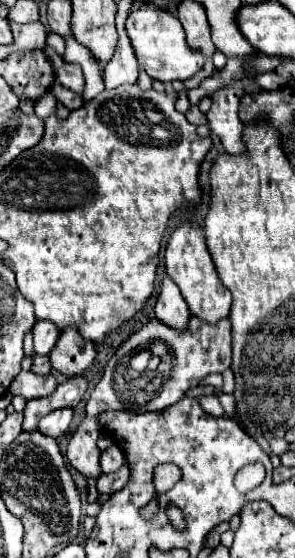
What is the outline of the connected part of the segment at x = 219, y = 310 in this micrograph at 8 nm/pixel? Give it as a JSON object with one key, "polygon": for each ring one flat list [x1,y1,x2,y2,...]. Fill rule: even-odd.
{"polygon":[[182,222,170,236,166,246,166,270,174,278,174,282,180,286,184,300,188,302,188,308,194,316,206,320,206,322,218,322,230,314,232,294,226,290,218,278,216,266,212,262,212,256,208,252,204,232,194,222]]}

